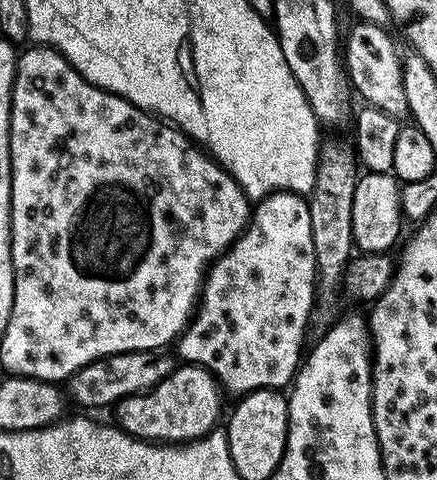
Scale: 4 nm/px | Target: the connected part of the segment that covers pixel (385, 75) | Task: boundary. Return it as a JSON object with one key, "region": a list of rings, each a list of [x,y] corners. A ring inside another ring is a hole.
{"region":[[[365,22],[355,25],[355,28],[344,36],[344,72],[353,91],[358,91],[369,107],[384,110],[390,116],[405,117],[407,111],[400,52],[394,49],[394,42],[385,32],[385,27]]]}

